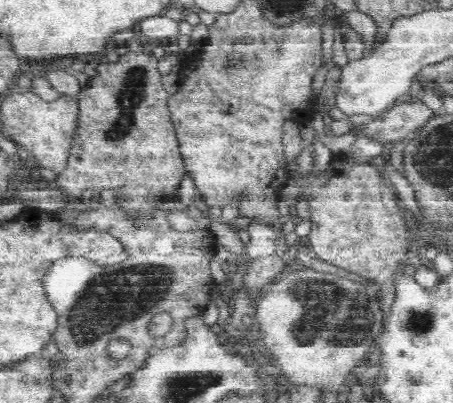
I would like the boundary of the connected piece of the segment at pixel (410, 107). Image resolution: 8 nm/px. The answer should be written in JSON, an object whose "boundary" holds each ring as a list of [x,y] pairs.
{"boundary":[[[408,98],[378,112],[365,124],[349,121],[351,128],[348,133],[389,146],[397,140],[407,140],[432,114],[433,108],[421,98]]]}

